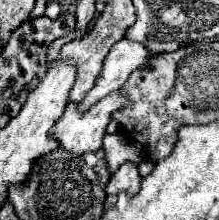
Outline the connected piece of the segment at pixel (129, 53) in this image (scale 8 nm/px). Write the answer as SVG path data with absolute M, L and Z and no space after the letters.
M126 38L118 40L112 46L112 50L108 52L108 56L102 64L102 72L96 78L92 90L78 104L78 110L88 110L98 100L108 96L112 90L120 90L124 86L124 82L128 80L128 76L136 68L144 66L144 62L148 62L148 58L150 58L150 52L144 46L140 46L138 42L132 42Z

